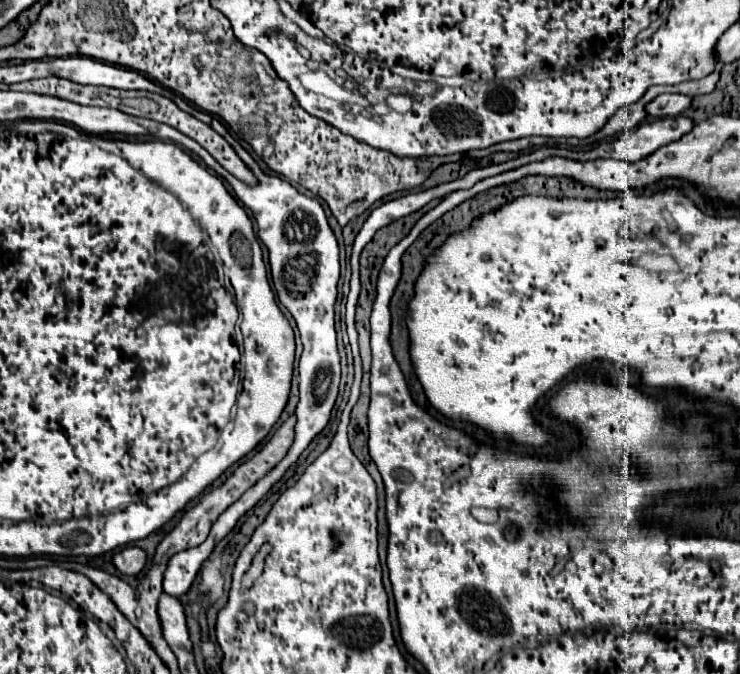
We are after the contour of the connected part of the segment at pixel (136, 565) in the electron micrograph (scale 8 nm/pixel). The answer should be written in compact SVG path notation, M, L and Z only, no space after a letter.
M127 546L113 556L113 564L123 574L139 574L147 564L147 554L137 546Z

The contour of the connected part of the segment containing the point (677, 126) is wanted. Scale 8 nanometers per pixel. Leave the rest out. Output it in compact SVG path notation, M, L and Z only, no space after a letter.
M679 116L679 118L663 118L657 122L641 124L641 158L647 158L651 152L669 144L671 140L679 140L683 134L691 132L693 120Z

